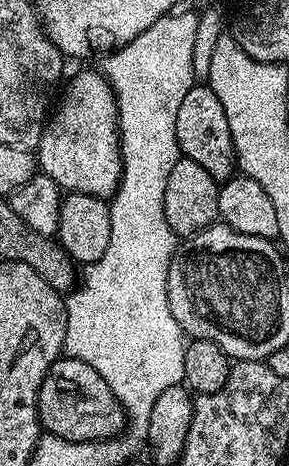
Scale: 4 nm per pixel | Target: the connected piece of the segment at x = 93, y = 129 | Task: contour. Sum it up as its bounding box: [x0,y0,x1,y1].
[35,70,124,198]

